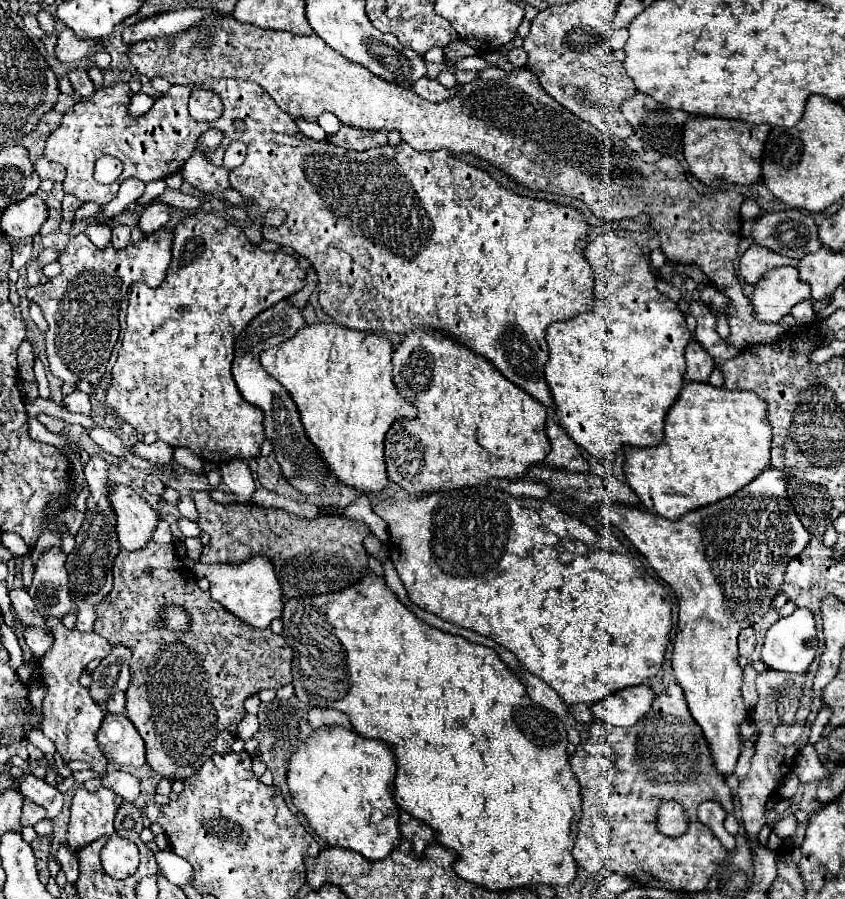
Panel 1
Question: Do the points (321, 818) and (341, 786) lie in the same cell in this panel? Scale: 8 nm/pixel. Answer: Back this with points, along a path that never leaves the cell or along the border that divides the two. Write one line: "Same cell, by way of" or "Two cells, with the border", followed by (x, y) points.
Same cell, by way of (332, 803)

